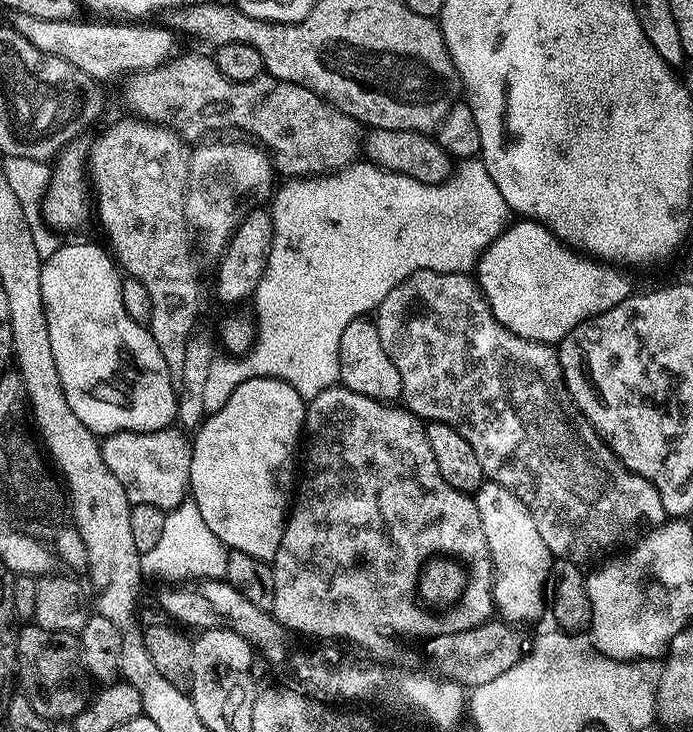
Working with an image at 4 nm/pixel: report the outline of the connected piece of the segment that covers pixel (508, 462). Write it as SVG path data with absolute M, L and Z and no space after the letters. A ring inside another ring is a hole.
M418 270L407 276L402 282L398 282L398 286L394 286L394 290L390 290L390 294L386 294L386 298L382 298L379 308L374 313L374 323L378 330L378 338L382 338L382 347L385 348L390 362L394 362L394 366L398 366L398 378L402 378L400 395L408 411L425 422L437 420L458 429L462 438L466 438L466 442L470 442L470 446L474 446L474 454L478 454L478 462L482 465L485 477L491 483L506 486L506 490L518 494L518 498L522 498L522 502L526 502L526 510L530 510L534 522L538 522L538 534L542 534L542 542L546 542L546 546L552 551L555 559L573 560L575 564L583 565L584 560L590 559L591 556L596 556L599 552L604 552L607 548L622 543L623 540L631 541L641 529L648 530L657 524L664 523L666 513L658 490L649 480L632 472L612 452L608 441L604 439L596 425L581 412L580 405L566 390L559 351L551 344L542 343L541 340L527 340L522 336L516 336L504 326L495 317L487 297L484 296L479 283L471 275L463 272Z

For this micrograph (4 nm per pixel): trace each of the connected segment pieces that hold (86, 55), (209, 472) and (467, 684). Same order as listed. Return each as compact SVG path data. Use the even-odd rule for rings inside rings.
M22 12L15 13L14 27L16 33L30 46L54 54L82 70L92 80L105 82L110 76L119 72L131 73L133 70L156 68L163 64L173 53L173 33L167 27L147 28L144 22L124 22L128 24L83 24L80 20L51 20L36 18Z
M252 376L249 380L242 382L233 390L230 398L226 398L226 406L222 406L222 410L211 413L201 423L200 427L195 429L194 439L191 441L192 457L190 458L190 478L188 479L190 498L197 504L198 509L201 510L202 519L216 533L217 537L228 550L250 553L256 560L267 560L271 562L275 558L278 546L282 542L284 526L290 511L290 501L294 496L294 481L298 476L296 447L299 444L301 447L302 444L305 411L305 397L300 396L298 390L294 390L294 386L290 386L286 382L275 380L269 376Z
M489 620L470 630L456 633L437 634L424 643L424 660L427 671L440 674L440 678L460 687L474 689L494 681L517 664L523 655L519 632L513 625L501 620Z

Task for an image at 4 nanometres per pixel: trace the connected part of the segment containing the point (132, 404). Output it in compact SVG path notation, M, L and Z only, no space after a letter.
M68 244L57 247L53 256L42 263L42 302L46 314L46 326L50 330L50 350L54 353L54 366L58 366L58 378L62 382L62 390L66 394L66 402L70 402L70 410L78 414L78 422L82 422L97 437L113 436L115 432L157 432L169 427L176 420L177 385L170 378L170 370L166 366L166 358L162 358L162 350L158 350L158 342L154 342L151 331L140 324L130 314L126 314L126 306L122 306L122 272L117 261L107 251L103 252L96 244Z

